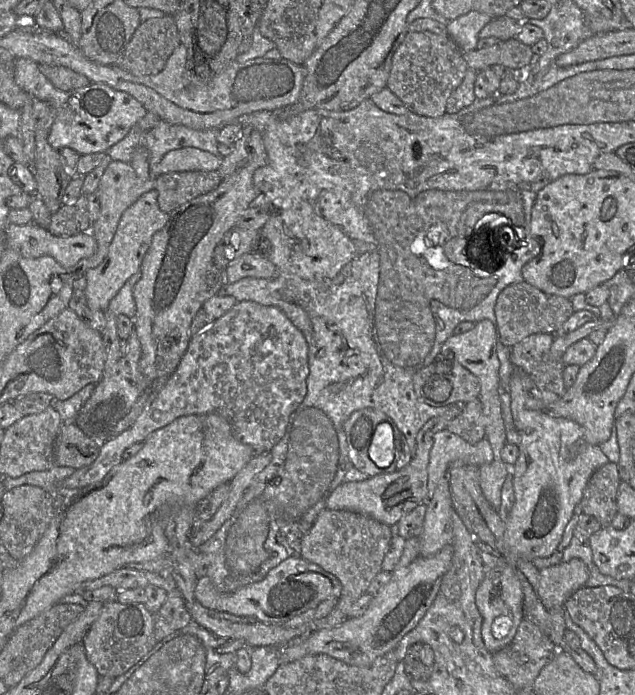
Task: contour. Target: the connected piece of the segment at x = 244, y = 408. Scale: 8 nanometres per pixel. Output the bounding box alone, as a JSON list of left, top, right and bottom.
[61,301,308,489]

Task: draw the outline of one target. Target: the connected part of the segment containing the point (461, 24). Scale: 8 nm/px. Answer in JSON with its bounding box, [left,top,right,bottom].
[446,10,493,53]

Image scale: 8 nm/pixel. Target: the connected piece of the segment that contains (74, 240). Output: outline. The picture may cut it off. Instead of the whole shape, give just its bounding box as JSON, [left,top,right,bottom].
[5,222,97,268]

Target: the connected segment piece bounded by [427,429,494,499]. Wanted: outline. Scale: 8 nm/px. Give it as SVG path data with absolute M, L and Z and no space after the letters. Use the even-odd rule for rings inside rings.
M447 429L435 433L428 464L428 499L453 464L480 467L493 459L491 444L485 438L470 444Z

